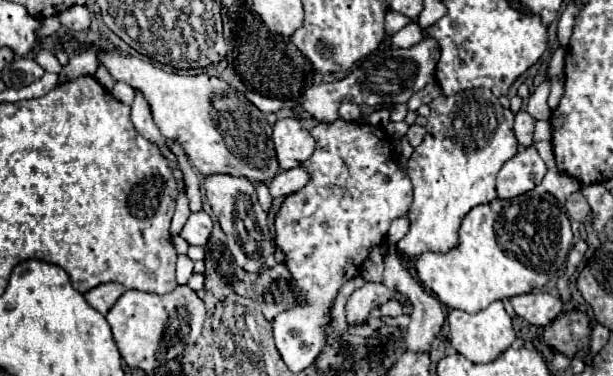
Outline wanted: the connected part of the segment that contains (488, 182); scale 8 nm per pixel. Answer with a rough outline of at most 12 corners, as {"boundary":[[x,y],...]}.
{"boundary":[[487,89],[429,103],[405,257],[447,253],[517,153]]}

